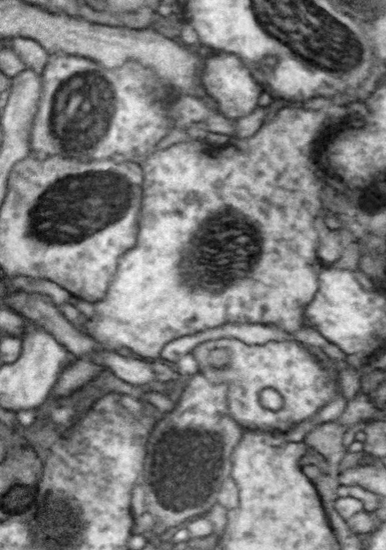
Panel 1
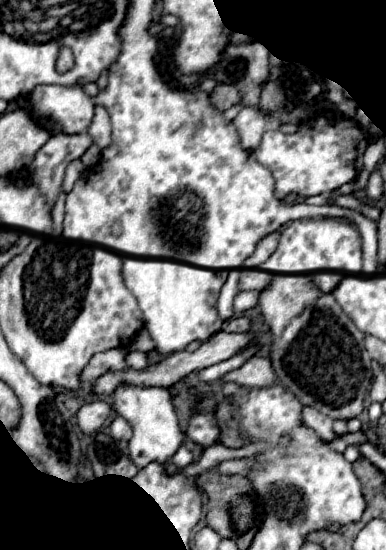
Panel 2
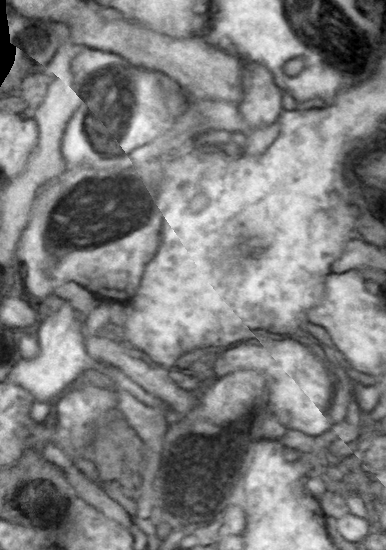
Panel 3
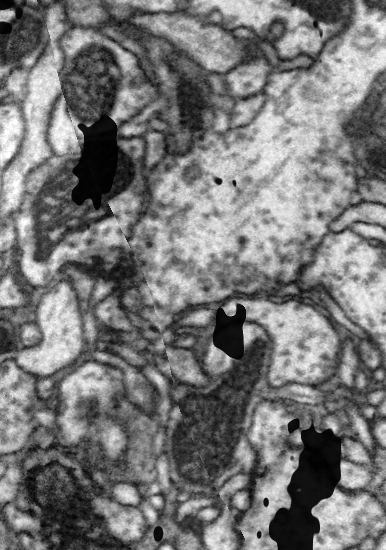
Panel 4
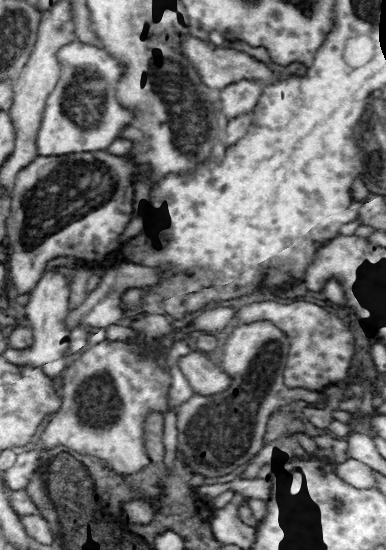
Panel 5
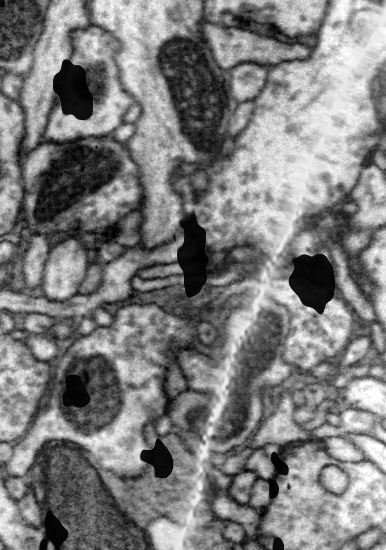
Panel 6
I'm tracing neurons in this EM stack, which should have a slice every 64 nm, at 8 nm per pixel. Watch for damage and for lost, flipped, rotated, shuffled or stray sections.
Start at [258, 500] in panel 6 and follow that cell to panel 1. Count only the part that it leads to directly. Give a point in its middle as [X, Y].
[217, 515]

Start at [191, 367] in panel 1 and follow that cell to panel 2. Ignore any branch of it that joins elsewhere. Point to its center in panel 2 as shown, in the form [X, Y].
[244, 301]

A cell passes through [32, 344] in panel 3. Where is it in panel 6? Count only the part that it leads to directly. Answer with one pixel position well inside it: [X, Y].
[35, 324]

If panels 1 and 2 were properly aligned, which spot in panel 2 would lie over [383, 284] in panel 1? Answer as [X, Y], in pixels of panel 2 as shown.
[309, 117]

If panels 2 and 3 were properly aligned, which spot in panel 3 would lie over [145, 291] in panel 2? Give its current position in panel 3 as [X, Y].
[151, 285]

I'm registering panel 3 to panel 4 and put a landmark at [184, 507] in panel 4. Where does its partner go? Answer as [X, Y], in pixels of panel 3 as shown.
[174, 534]

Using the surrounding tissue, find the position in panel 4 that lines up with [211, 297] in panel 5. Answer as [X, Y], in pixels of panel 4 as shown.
[199, 295]

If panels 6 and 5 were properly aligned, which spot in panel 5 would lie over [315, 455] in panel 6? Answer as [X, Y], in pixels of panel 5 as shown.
[316, 479]

